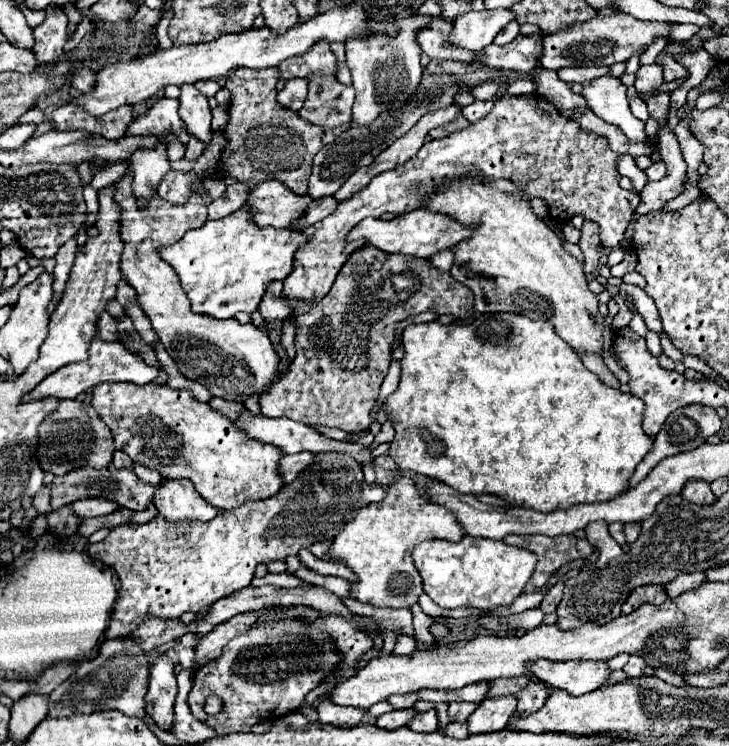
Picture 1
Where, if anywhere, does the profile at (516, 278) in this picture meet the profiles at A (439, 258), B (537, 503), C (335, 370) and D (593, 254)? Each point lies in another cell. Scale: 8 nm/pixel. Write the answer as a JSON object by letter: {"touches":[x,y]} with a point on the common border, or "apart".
{"A":{"touches":[454,258]},"B":{"touches":[538,319]},"C":{"touches":[467,287]},"D":{"touches":[584,271]}}

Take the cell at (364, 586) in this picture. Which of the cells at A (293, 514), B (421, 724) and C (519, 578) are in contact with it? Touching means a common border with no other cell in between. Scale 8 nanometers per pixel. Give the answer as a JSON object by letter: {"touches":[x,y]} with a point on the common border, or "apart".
{"A":{"touches":[357,510]},"B":"apart","C":{"touches":[420,543]}}

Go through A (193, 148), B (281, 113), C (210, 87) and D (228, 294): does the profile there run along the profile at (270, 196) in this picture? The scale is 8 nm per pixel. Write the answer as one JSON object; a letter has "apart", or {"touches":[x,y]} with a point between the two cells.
{"A":"apart","B":{"touches":[282,184]},"C":"apart","D":{"touches":[261,224]}}

